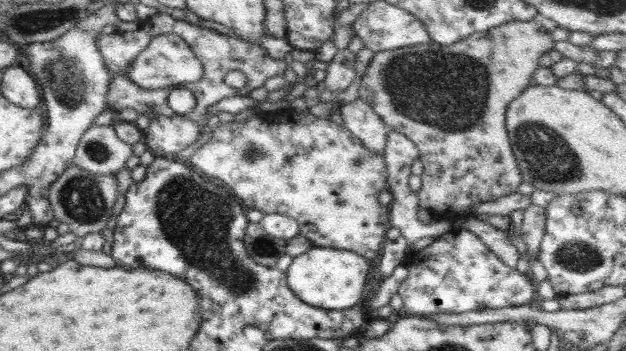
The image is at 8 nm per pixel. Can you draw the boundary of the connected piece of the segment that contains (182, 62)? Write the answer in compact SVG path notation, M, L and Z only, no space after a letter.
M162 34L153 37L147 48L140 52L140 55L130 67L126 68L126 76L141 88L157 90L179 87L186 83L199 82L202 79L204 73L202 62L179 35Z

